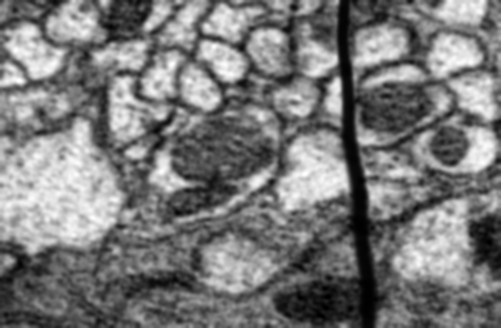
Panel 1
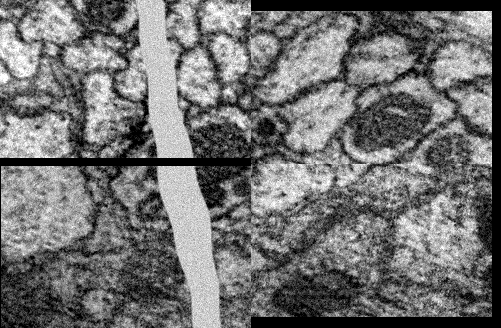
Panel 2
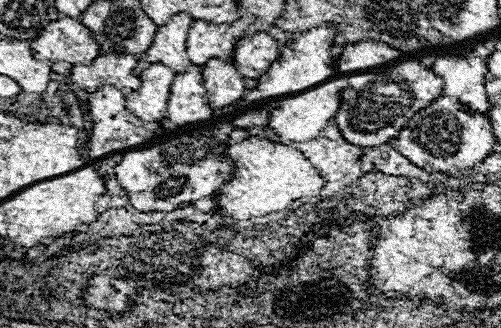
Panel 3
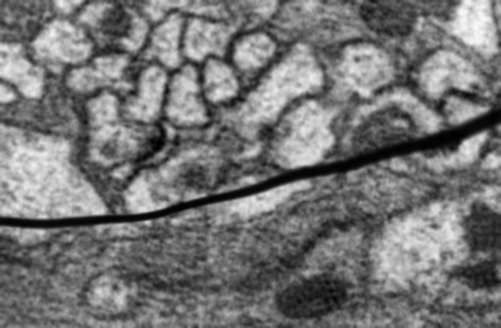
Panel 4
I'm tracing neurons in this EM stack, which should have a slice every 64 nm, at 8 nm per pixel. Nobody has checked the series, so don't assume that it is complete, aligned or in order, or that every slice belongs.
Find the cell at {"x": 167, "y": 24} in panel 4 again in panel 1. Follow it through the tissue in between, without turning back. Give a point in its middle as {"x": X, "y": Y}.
{"x": 183, "y": 32}

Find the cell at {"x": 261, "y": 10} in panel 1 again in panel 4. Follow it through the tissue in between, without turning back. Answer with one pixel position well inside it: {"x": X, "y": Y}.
{"x": 201, "y": 40}

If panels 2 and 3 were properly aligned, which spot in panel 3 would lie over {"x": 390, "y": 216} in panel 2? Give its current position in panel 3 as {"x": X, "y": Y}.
{"x": 384, "y": 220}

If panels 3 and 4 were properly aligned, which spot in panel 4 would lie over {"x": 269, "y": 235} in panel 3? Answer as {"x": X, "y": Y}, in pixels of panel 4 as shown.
{"x": 271, "y": 235}

